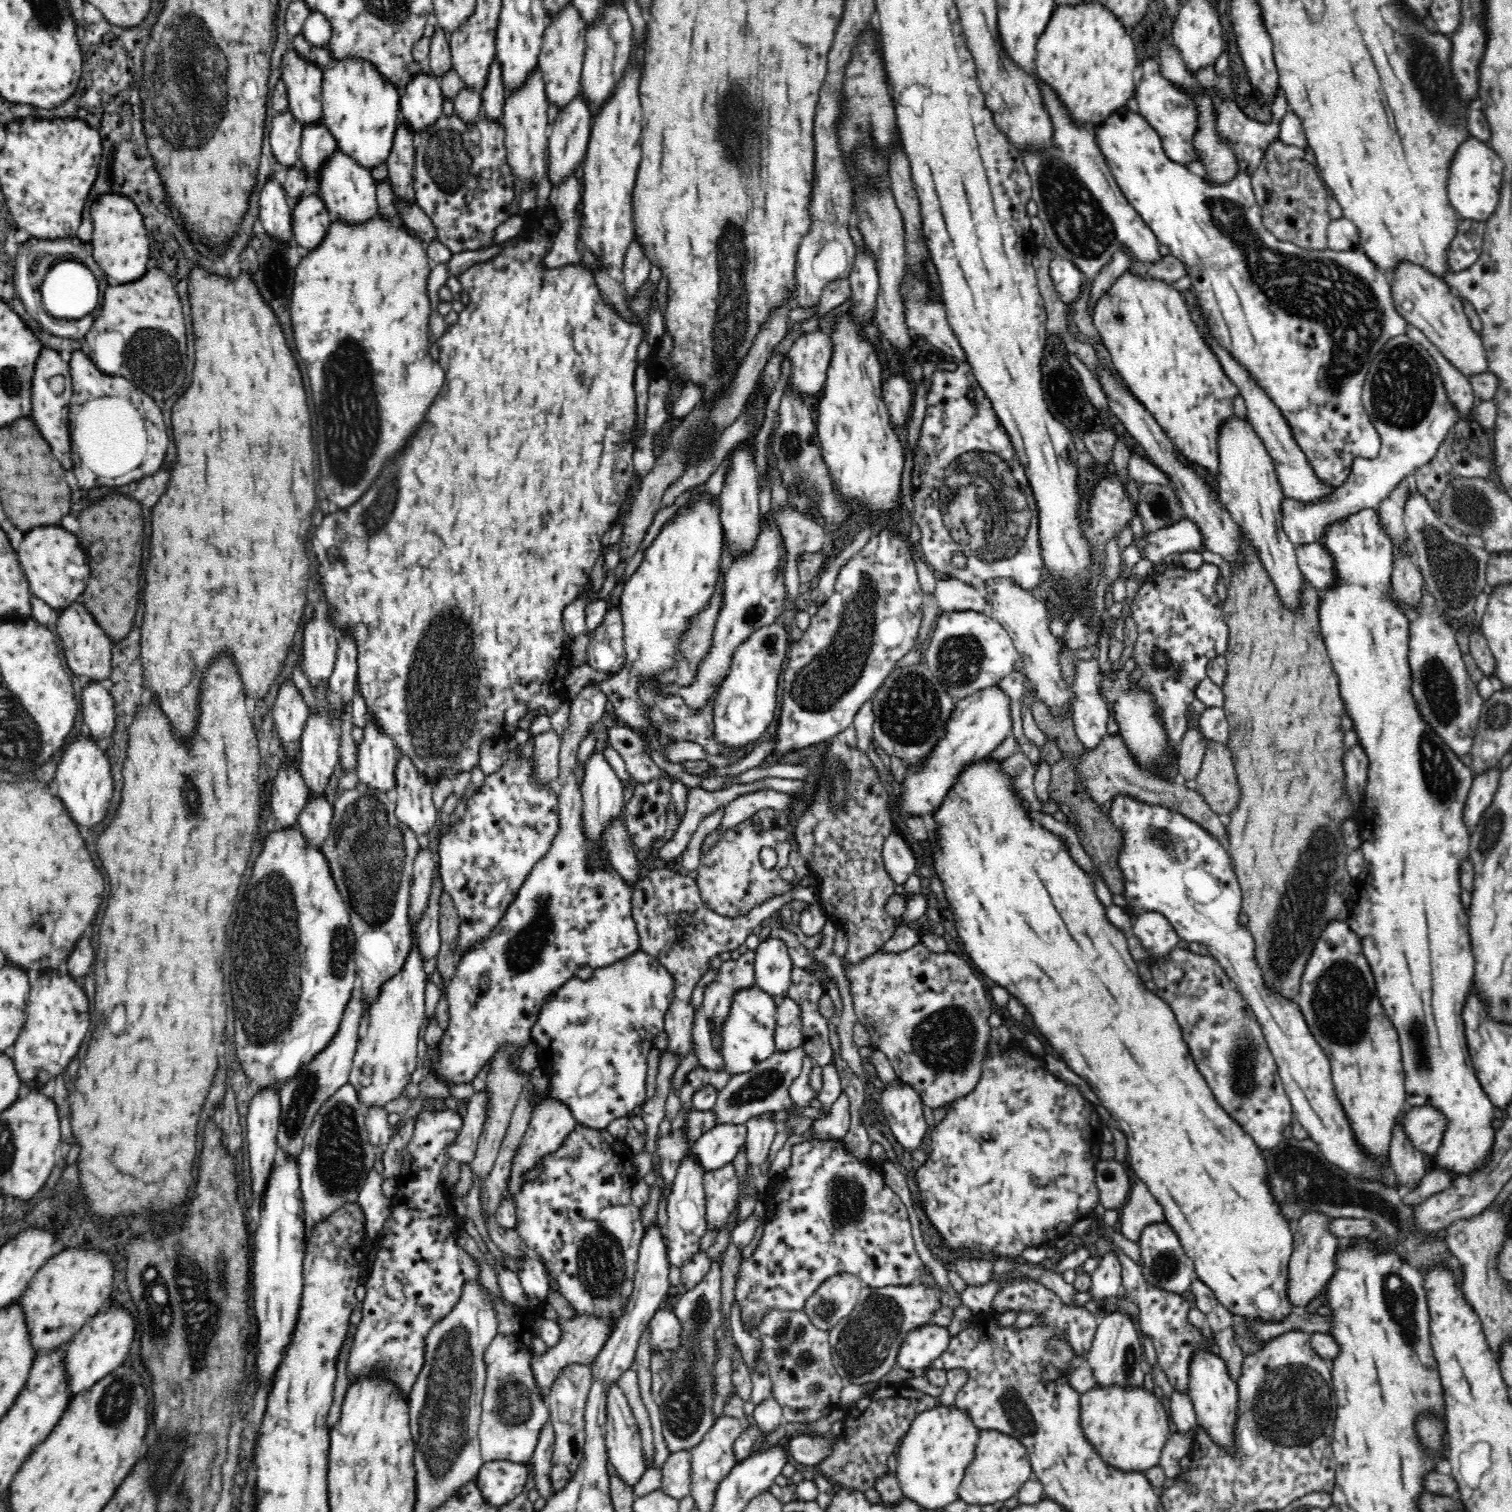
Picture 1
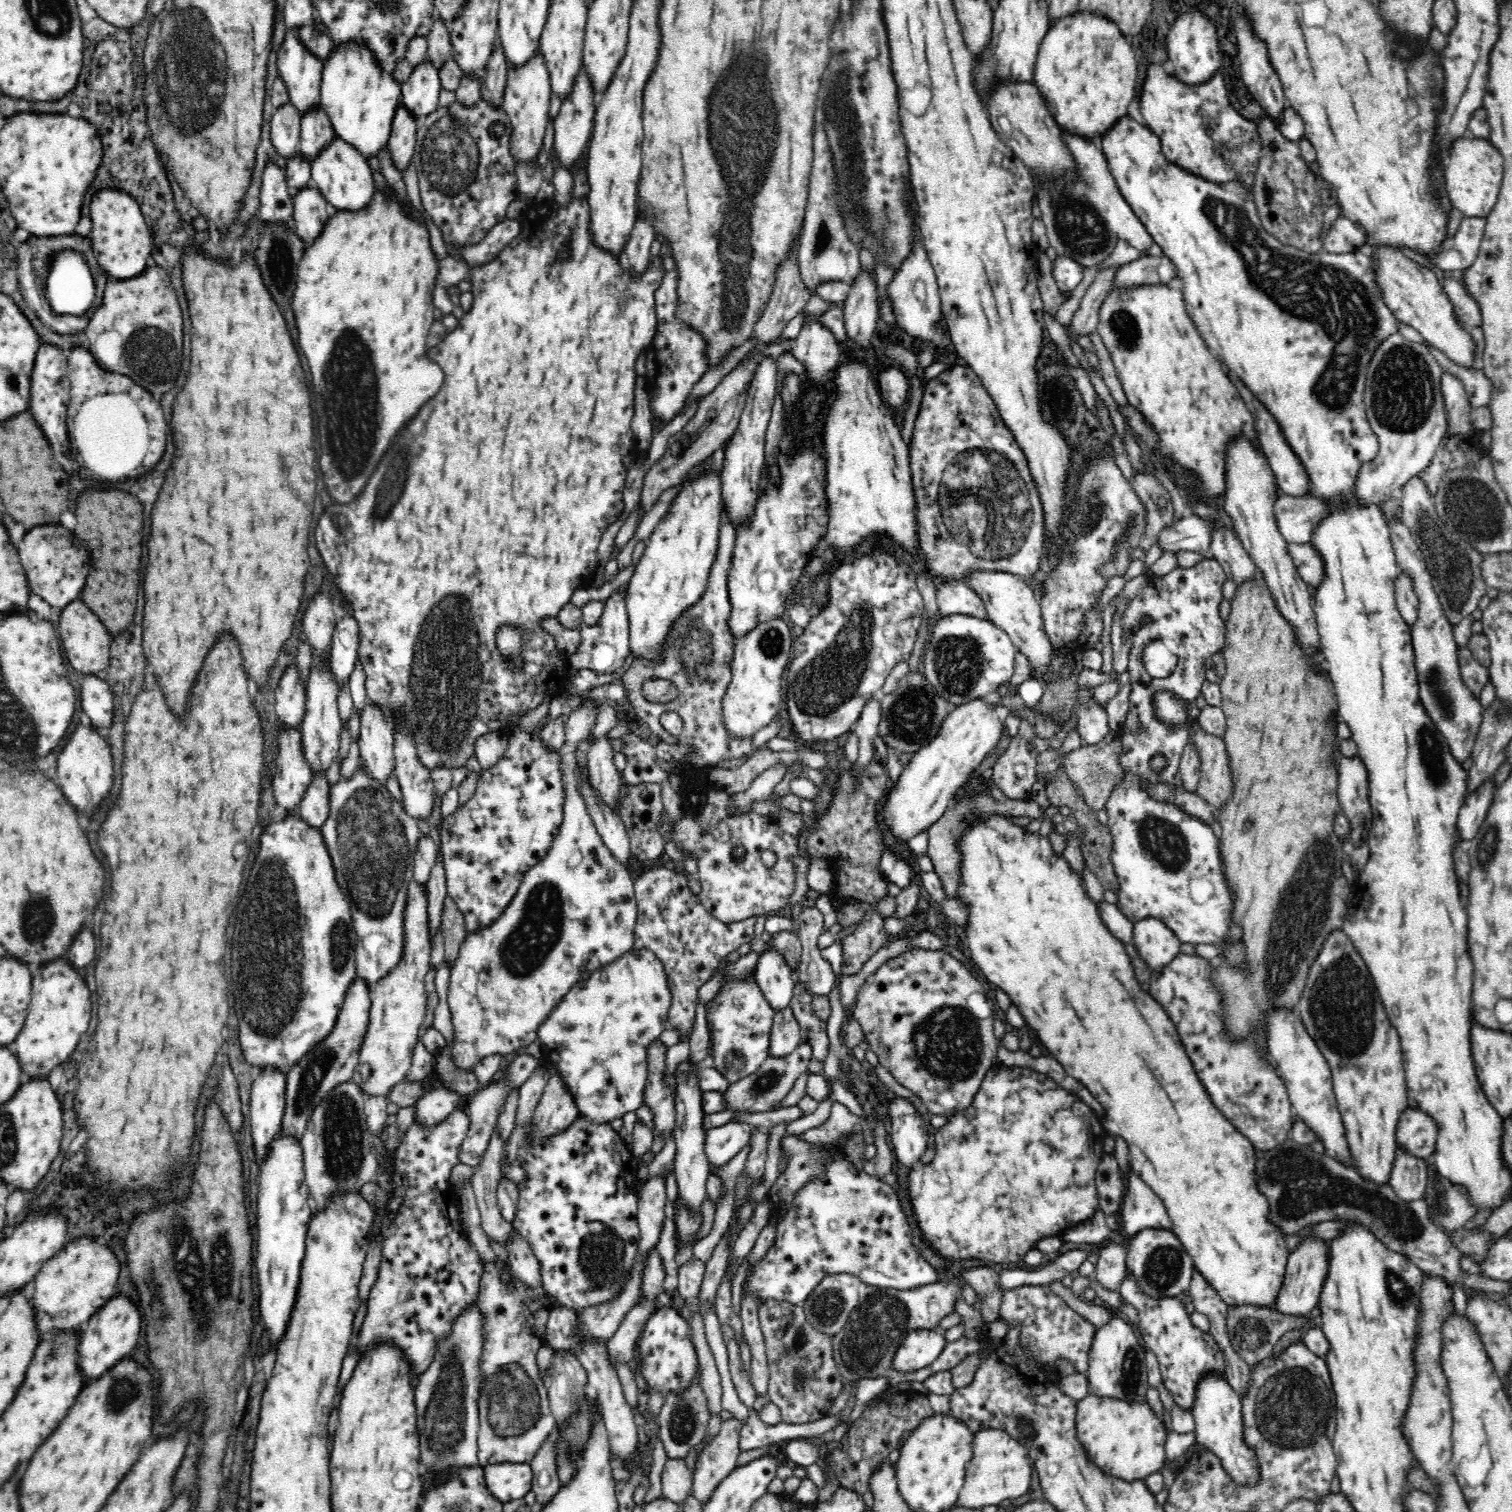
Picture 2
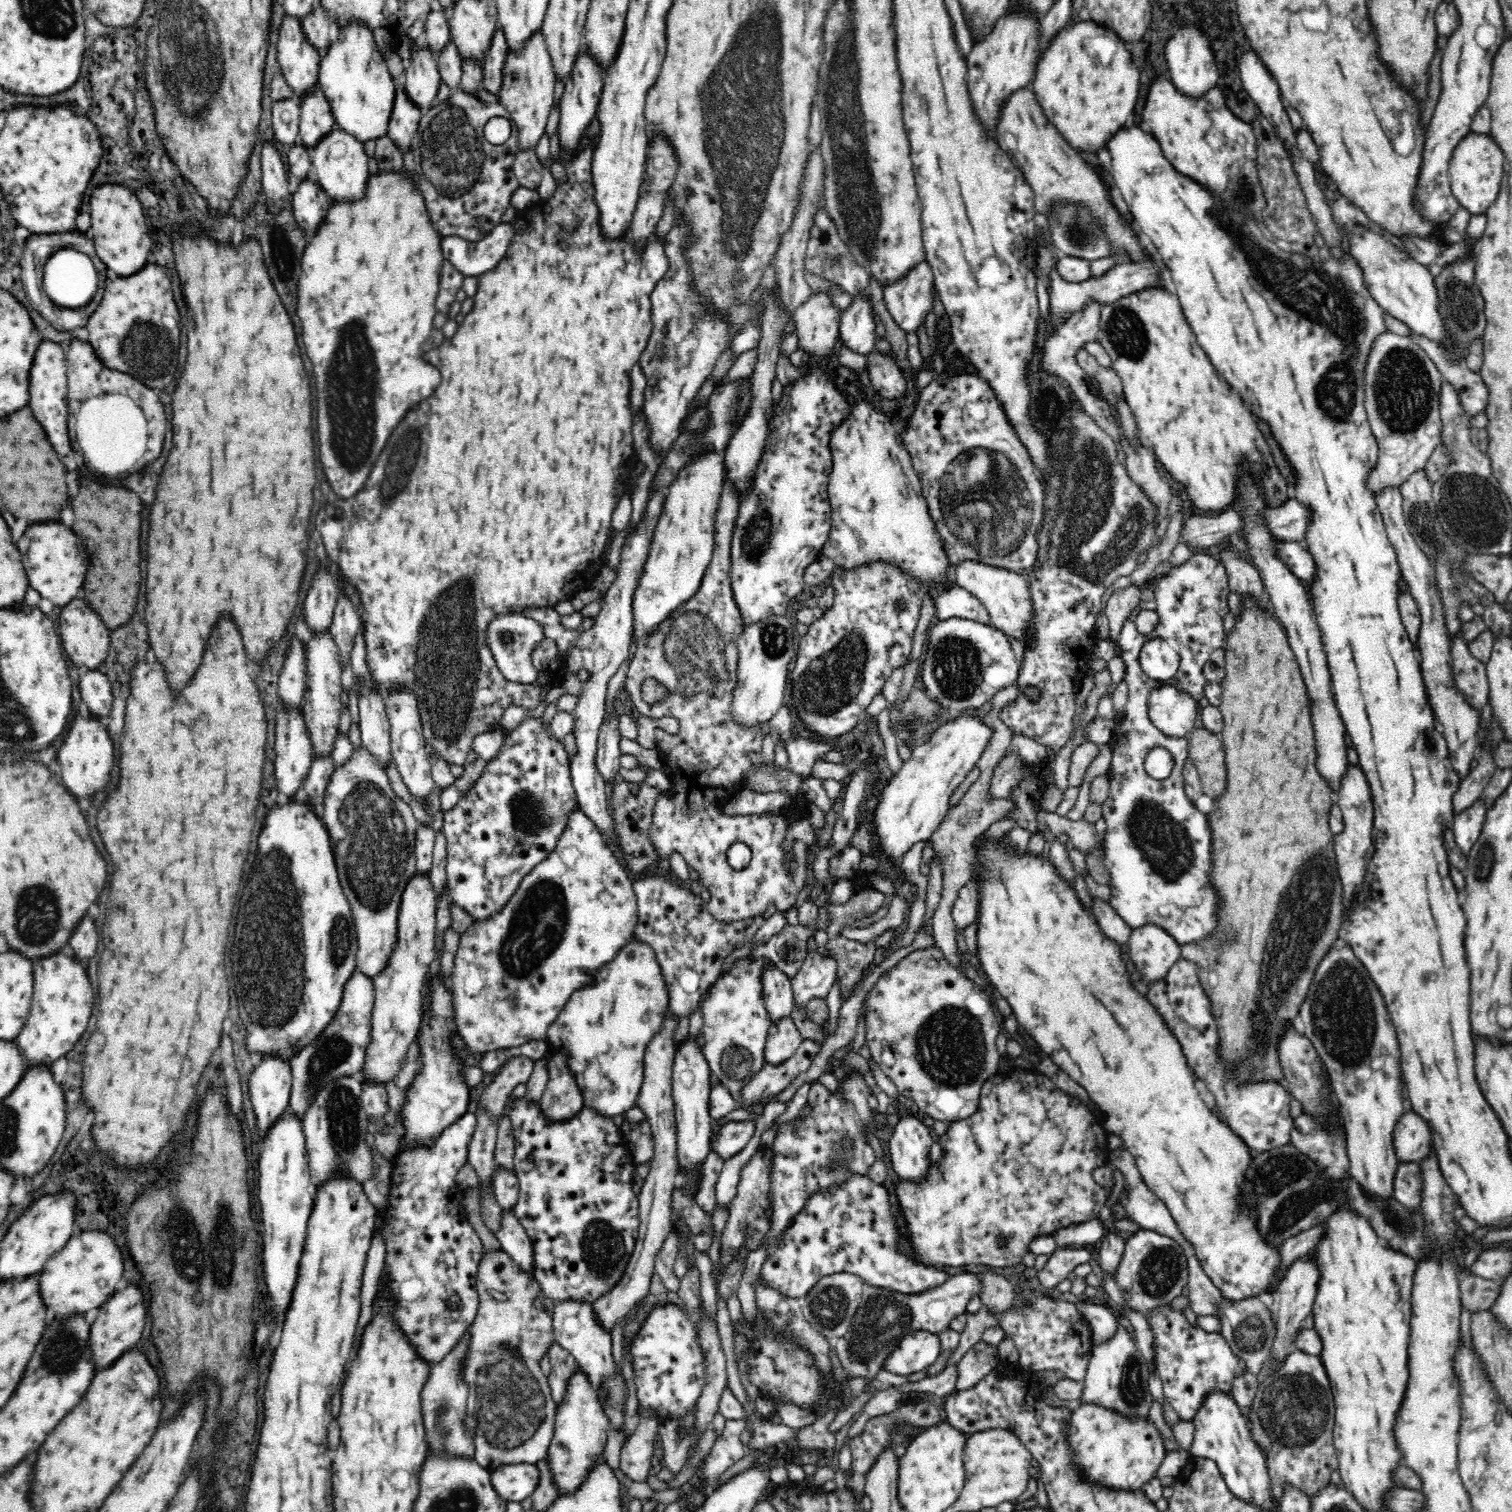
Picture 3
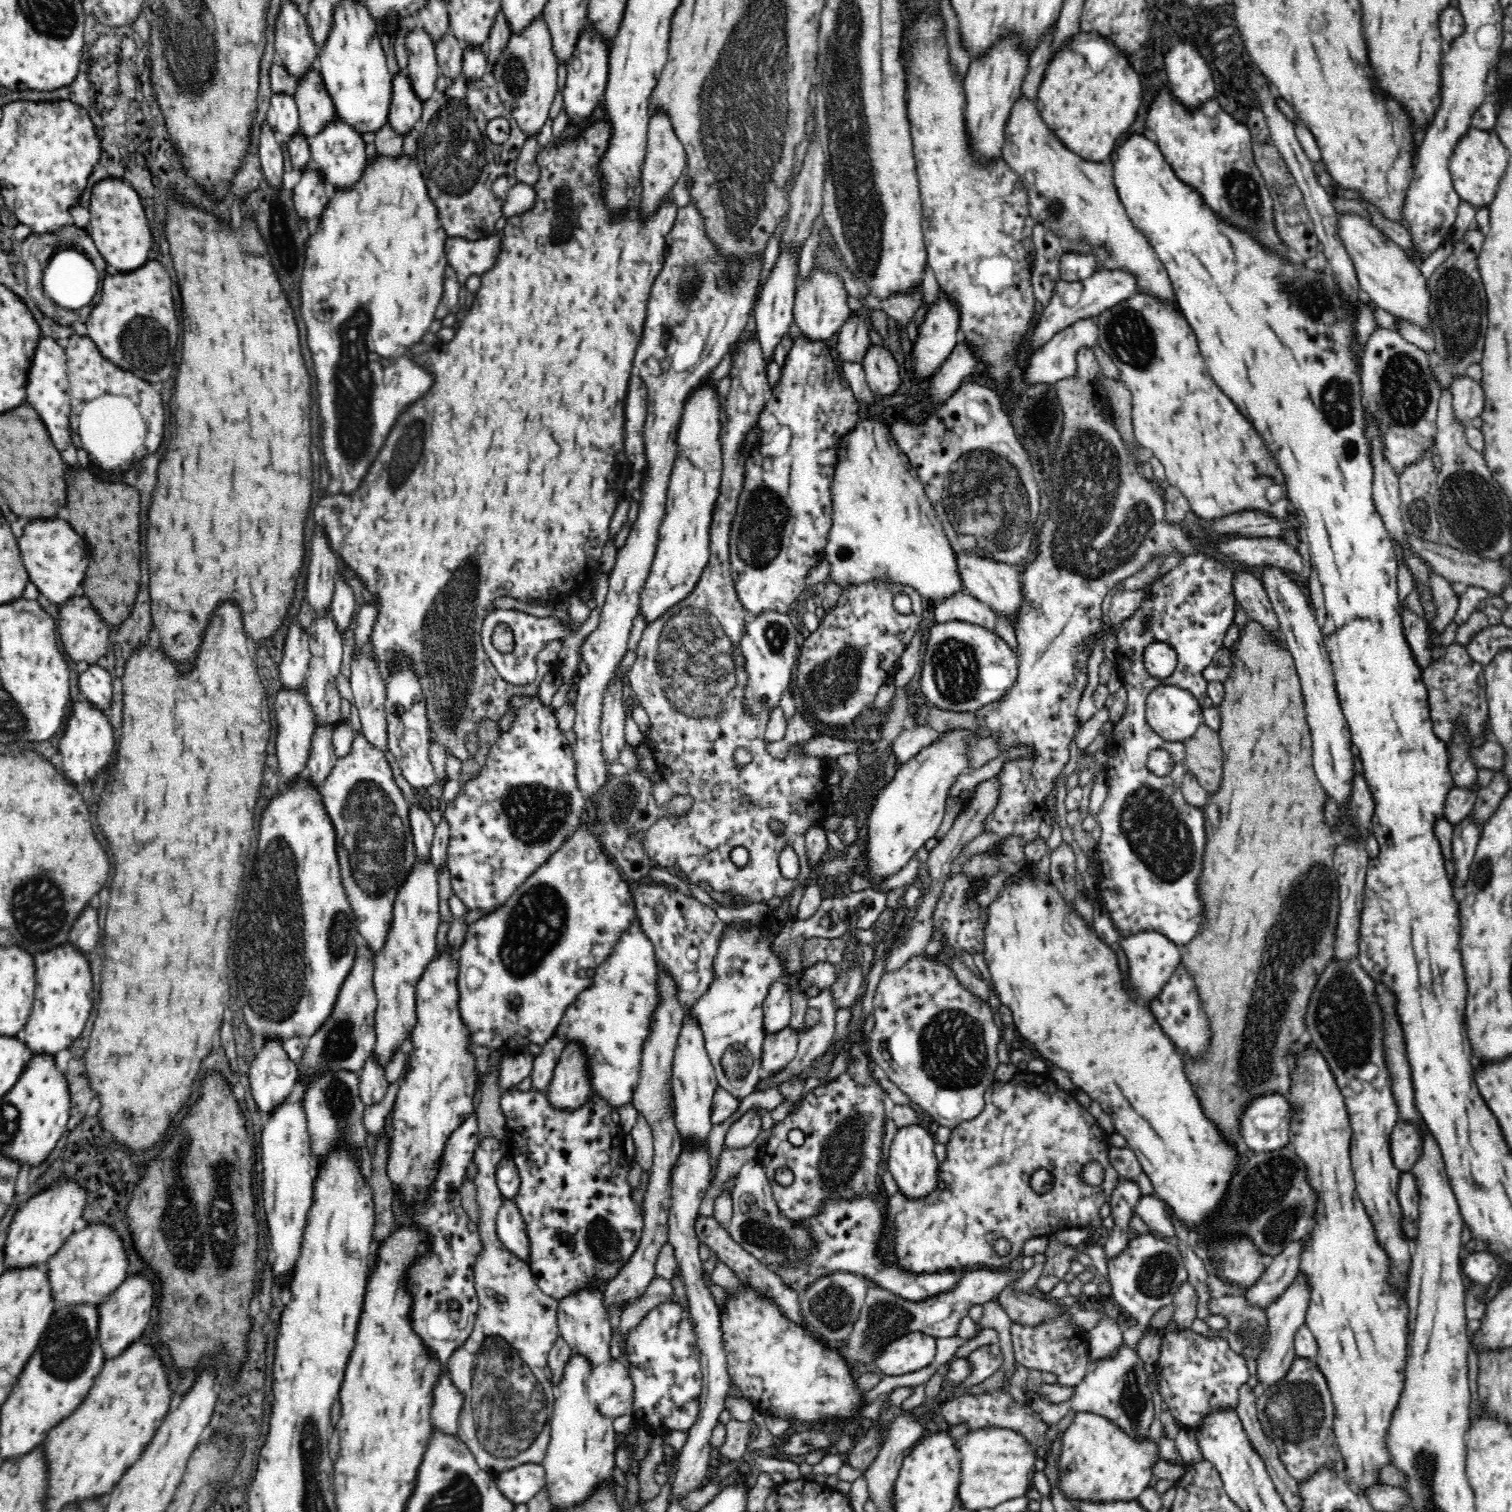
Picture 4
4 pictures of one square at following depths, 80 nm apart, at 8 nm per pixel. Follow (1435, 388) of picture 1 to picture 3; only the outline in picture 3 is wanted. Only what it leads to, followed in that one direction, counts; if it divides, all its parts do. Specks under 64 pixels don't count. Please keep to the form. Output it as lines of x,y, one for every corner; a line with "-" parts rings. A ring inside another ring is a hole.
1387,330
1374,338
1364,366
1365,409
1379,448
1378,464
1368,478
1370,493
1388,486
1399,488
1412,473
1426,467
1440,445
1442,380
1435,362
1410,336
-
1288,499
1278,508
1266,508
1261,514
1263,526
1270,535
1289,543
1304,540
1311,513
1296,499

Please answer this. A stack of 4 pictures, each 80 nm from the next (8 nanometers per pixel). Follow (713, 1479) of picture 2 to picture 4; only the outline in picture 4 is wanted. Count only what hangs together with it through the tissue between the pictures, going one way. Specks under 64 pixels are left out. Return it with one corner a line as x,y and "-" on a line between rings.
731,1419
726,1424
726,1442
720,1449
718,1454
720,1464
730,1464
743,1458
745,1452
748,1451
748,1446
751,1440
753,1427
749,1422
738,1422
738,1420

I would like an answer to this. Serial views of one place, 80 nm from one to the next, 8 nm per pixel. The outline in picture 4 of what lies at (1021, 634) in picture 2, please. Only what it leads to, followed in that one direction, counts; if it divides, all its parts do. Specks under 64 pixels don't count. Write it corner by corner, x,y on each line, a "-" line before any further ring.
960,550
957,553
958,570
966,593
974,596
979,602
987,604
998,615
1004,614
1012,621
1018,606
1024,601
1020,574
1015,565
991,560
986,556
980,556
973,550

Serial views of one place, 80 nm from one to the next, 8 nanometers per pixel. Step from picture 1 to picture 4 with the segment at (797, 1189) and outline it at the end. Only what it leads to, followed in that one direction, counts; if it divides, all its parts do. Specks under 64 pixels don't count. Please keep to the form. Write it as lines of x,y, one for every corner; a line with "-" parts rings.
880,1191
878,1195
860,1195
851,1201
828,1199
823,1205
820,1216
801,1221
811,1230
811,1237
817,1242
817,1245
809,1248
813,1250
809,1256
809,1265
801,1269
782,1267
776,1272
792,1290
804,1290
808,1284
820,1277
842,1271
867,1276
904,1300
920,1302
950,1292
966,1273
966,1269
962,1269
959,1272
914,1274
902,1271
896,1263
886,1262
878,1254
878,1242
882,1240
882,1230
885,1226
885,1197

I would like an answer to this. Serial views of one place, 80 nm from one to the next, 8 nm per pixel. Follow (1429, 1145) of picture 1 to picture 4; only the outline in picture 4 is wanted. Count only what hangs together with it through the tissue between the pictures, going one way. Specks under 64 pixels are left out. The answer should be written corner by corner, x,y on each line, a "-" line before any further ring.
1400,1120
1392,1129
1389,1145
1392,1163
1400,1174
1410,1171
1422,1152
1422,1139
1416,1127

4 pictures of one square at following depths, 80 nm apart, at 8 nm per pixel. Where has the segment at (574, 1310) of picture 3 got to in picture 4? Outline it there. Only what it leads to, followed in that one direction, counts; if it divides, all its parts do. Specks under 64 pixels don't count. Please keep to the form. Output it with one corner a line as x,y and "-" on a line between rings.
592,1280
590,1286
574,1292
566,1298
561,1298
557,1310
559,1334
573,1352
587,1356
593,1367
611,1358
612,1327
608,1320
608,1309
604,1298
607,1282
608,1280

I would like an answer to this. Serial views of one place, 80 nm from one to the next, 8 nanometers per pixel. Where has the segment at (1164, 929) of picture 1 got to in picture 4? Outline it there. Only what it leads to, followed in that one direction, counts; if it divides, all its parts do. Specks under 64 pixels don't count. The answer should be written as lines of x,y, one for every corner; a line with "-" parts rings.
1140,932
1130,938
1120,937
1118,944
1123,958
1125,978
1132,986
1134,998
1144,998
1140,1002
1147,1008
1151,1007
1151,1002
1158,998
1158,994
1162,994
1162,987
1170,981
1181,965
1180,948
1158,932

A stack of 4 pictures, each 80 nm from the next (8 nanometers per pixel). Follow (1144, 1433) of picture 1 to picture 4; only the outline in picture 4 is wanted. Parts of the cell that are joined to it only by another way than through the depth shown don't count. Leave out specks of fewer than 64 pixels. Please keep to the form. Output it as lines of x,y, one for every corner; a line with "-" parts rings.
1088,1412
1076,1413
1070,1427
1066,1429
1062,1438
1056,1469
1058,1470
1059,1490
1070,1501
1088,1501
1088,1503
1113,1503
1120,1501
1134,1501
1148,1488
1152,1480
1152,1464
1159,1458
1159,1447
1148,1440
1139,1442
1129,1438
1102,1415

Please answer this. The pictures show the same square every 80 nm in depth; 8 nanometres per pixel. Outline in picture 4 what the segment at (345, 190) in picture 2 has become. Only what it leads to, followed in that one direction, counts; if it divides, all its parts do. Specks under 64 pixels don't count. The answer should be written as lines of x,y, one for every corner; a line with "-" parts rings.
338,117
328,122
318,134
308,136
307,141
311,150
310,162
321,170
325,182
332,182
335,188
352,186
354,180
358,180
366,166
366,141
353,126

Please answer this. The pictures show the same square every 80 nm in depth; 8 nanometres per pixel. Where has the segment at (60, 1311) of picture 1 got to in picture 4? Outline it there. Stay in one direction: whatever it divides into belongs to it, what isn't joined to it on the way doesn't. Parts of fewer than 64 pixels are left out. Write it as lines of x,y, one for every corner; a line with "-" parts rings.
94,1224
81,1231
74,1231
62,1248
47,1260
46,1267
57,1305
99,1305
129,1275
126,1248
122,1244
122,1238
109,1224

